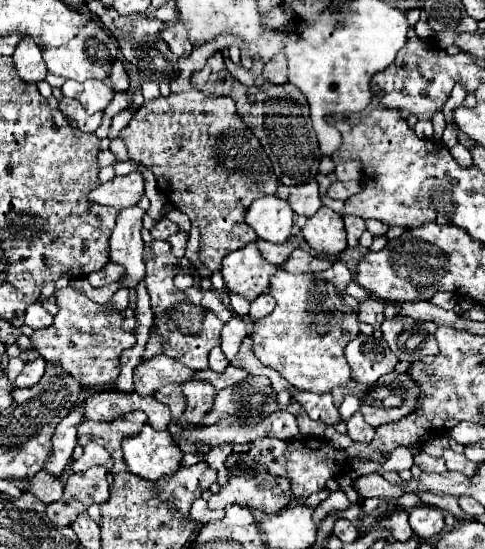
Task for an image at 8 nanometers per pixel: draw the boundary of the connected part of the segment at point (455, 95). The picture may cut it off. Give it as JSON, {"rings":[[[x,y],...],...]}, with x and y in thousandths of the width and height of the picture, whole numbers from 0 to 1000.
{"rings":[[[940,153],[920,184],[920,189],[915,189],[915,197],[911,197],[911,204],[915,204],[915,215],[920,215],[920,226],[940,226],[936,222],[936,211],[932,211],[932,204],[936,204],[936,197],[940,197],[944,191],[948,191],[963,169],[953,160],[951,153]]]}

